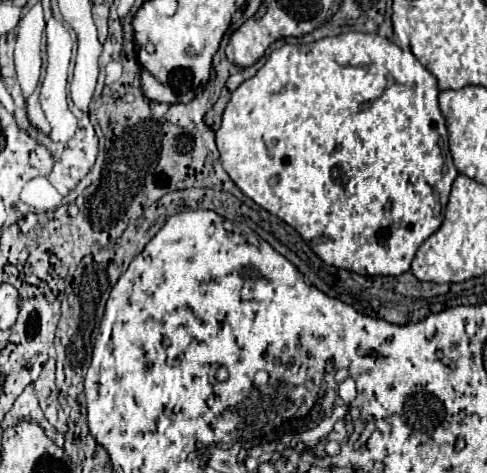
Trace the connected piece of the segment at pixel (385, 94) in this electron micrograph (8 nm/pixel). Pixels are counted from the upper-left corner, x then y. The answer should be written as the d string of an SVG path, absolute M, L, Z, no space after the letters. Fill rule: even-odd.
M347 32L335 38L315 42L313 52L309 54L301 54L299 46L285 44L279 50L273 50L265 66L231 94L231 100L223 112L221 128L217 130L217 148L221 154L221 164L245 196L249 196L255 204L293 226L325 264L369 276L399 276L411 268L411 260L417 248L443 224L451 184L457 178L457 170L453 166L453 158L449 154L447 144L447 124L439 110L437 96L439 88L435 76L431 76L431 72L427 72L427 68L423 68L411 52L401 50L383 36Z

